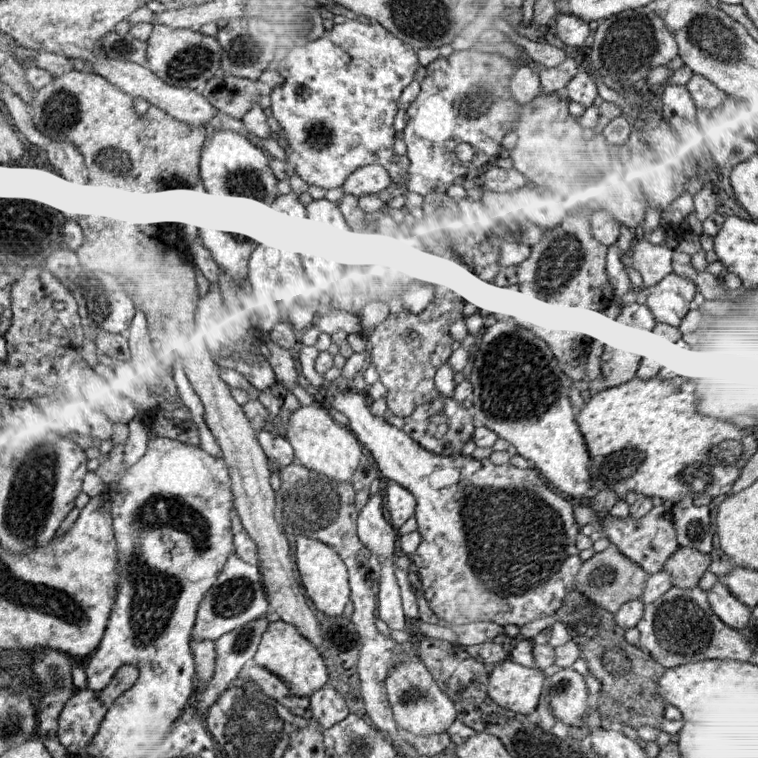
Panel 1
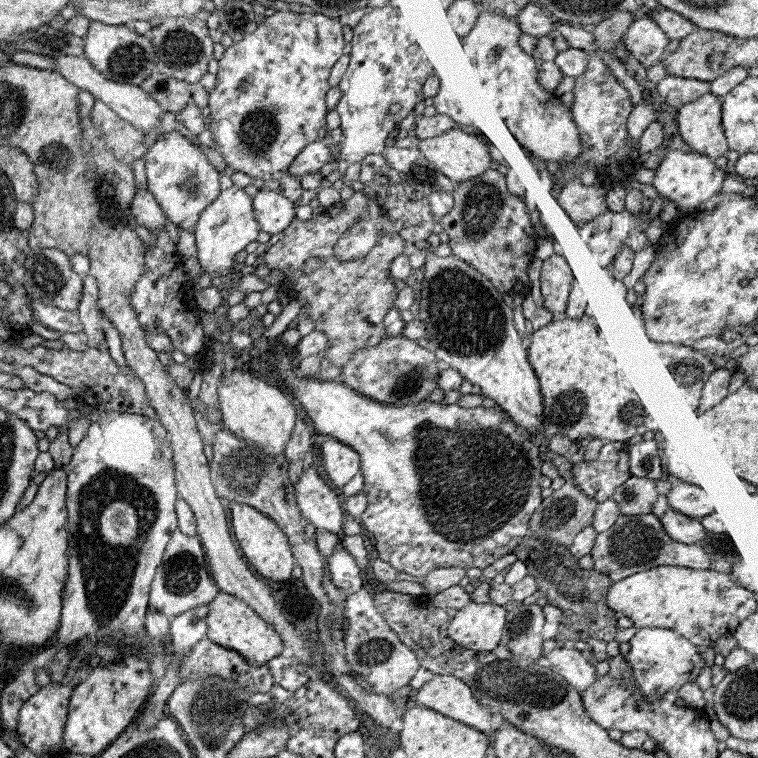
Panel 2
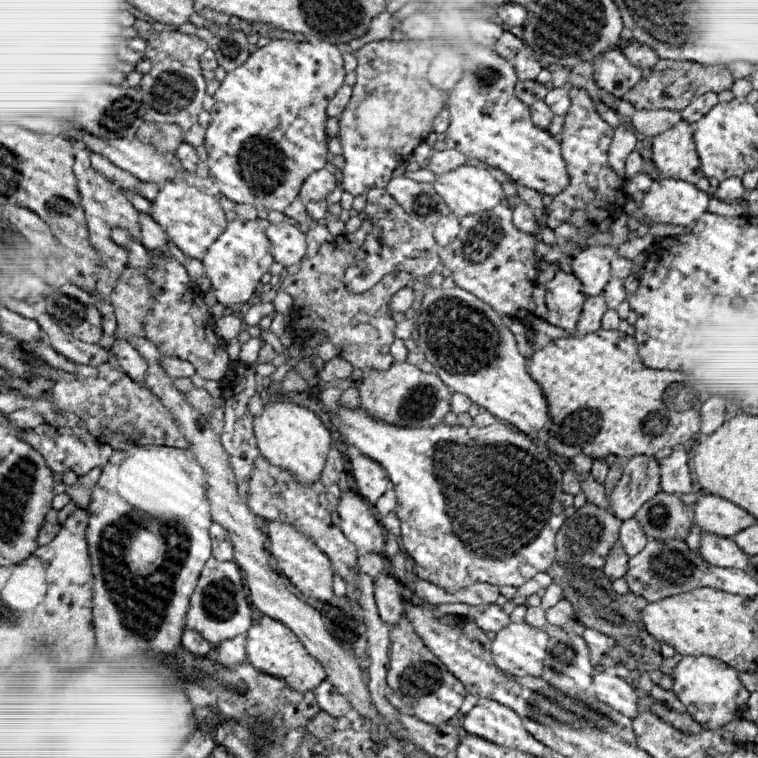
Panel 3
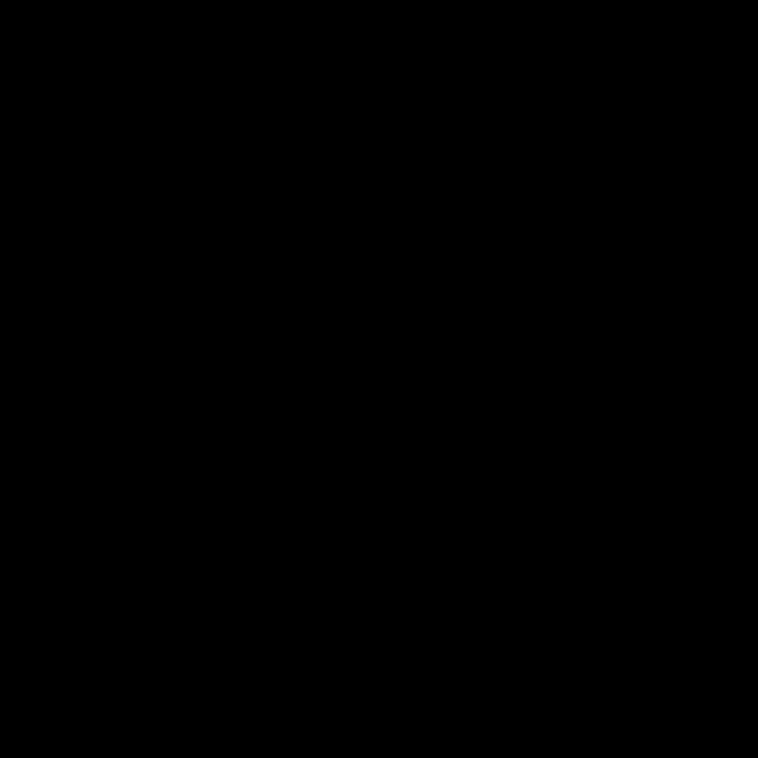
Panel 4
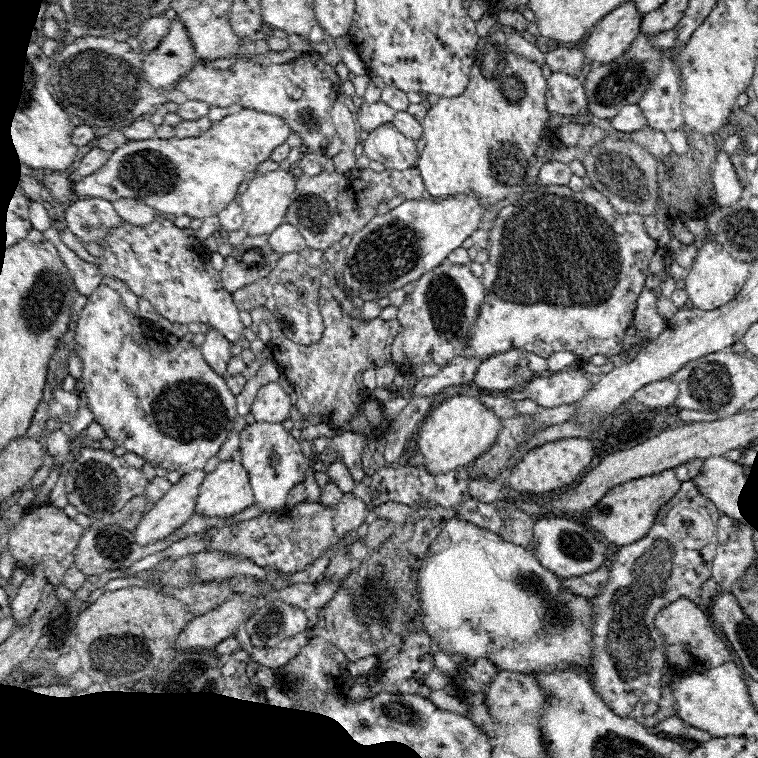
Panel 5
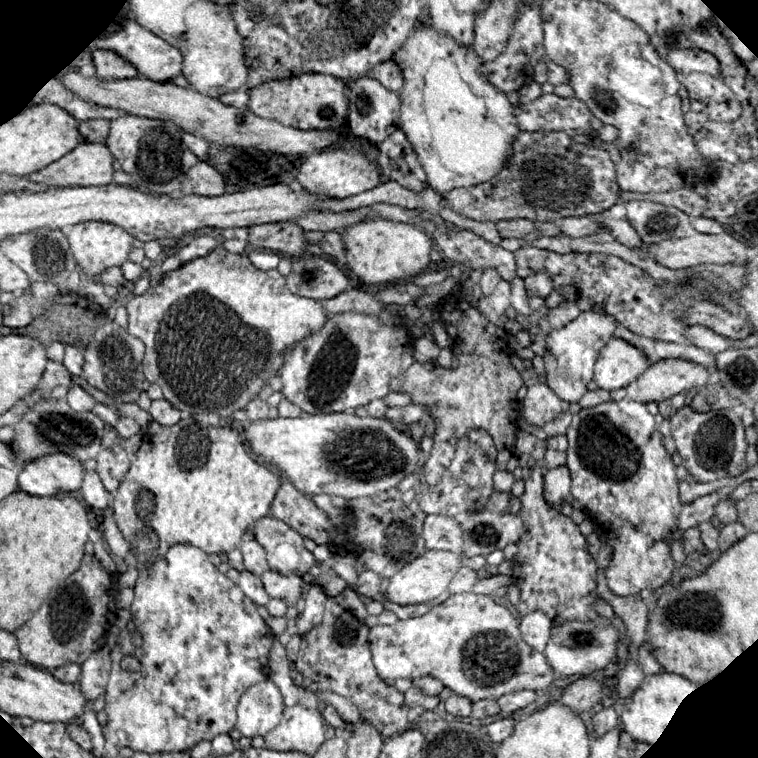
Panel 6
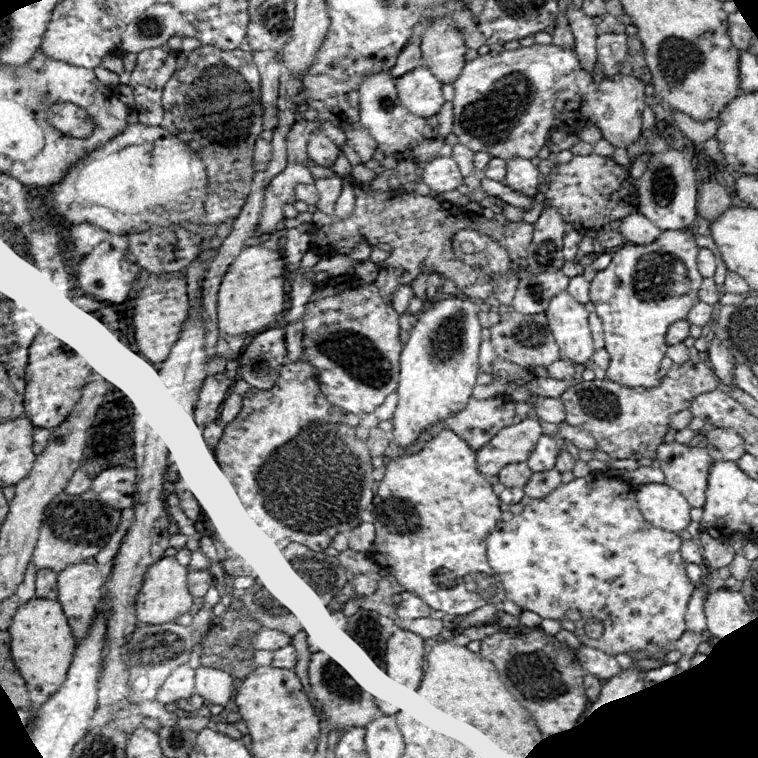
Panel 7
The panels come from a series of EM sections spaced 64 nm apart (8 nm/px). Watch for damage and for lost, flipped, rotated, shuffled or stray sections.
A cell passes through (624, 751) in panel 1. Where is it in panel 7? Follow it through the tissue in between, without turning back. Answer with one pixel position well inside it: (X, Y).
(180, 684)

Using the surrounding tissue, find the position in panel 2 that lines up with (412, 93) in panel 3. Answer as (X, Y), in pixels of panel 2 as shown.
(400, 61)

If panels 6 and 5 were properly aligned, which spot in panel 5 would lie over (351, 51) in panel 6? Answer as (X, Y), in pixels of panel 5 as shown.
(623, 579)

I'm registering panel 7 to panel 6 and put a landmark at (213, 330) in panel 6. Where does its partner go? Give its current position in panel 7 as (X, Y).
(293, 468)

